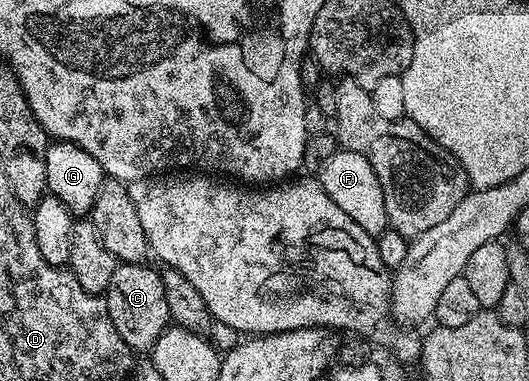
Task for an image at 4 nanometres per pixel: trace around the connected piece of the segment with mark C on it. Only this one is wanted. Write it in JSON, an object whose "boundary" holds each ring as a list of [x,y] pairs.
{"boundary":[[[116,263],[113,282],[109,282],[105,293],[109,318],[113,318],[117,334],[121,334],[121,338],[125,338],[125,342],[133,350],[150,350],[163,329],[172,323],[171,311],[165,302],[162,275],[147,267],[146,263]]]}

